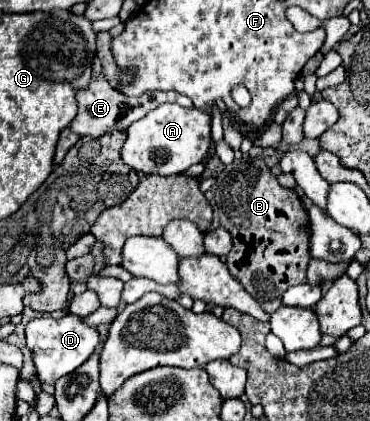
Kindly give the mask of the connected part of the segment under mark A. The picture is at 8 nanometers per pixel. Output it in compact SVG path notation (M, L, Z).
M163 103L139 121L127 127L127 139L121 159L139 173L177 175L187 167L201 163L211 147L211 115L201 109L187 109L175 103Z

